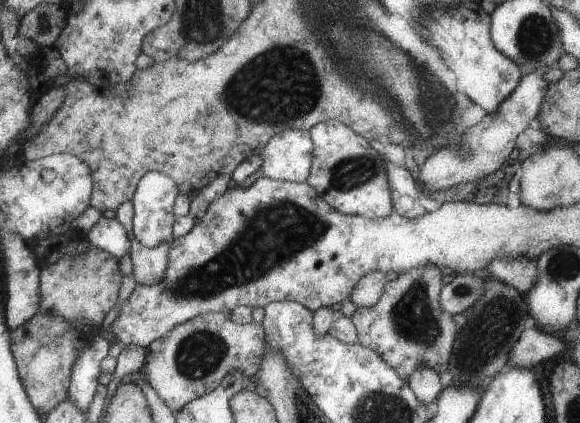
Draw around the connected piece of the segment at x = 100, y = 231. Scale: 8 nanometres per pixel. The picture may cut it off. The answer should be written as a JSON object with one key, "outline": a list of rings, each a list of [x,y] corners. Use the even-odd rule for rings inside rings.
{"outline":[[[101,216],[95,225],[81,236],[85,238],[85,242],[95,246],[97,250],[107,252],[116,261],[131,249],[128,234],[116,218],[109,220]]]}

